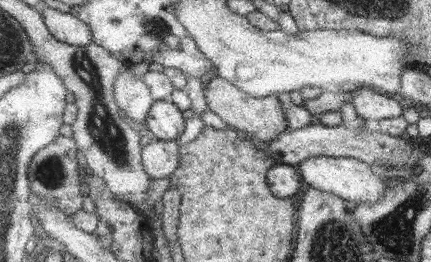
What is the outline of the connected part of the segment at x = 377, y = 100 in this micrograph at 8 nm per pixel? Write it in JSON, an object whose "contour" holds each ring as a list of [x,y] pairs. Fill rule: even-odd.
{"contour":[[[369,87],[355,88],[352,104],[360,120],[365,119],[373,124],[403,115],[404,101]]]}

